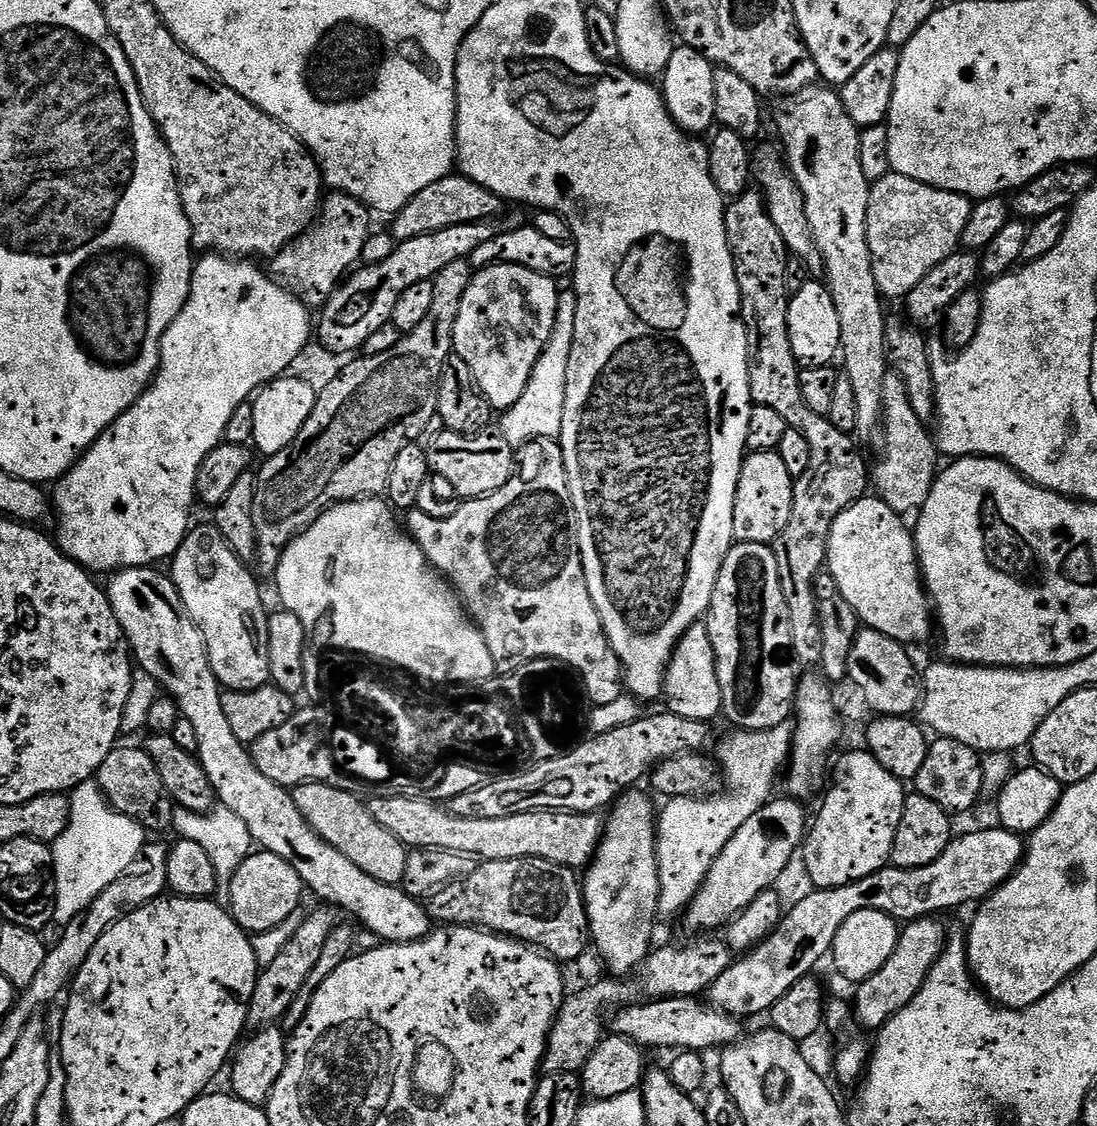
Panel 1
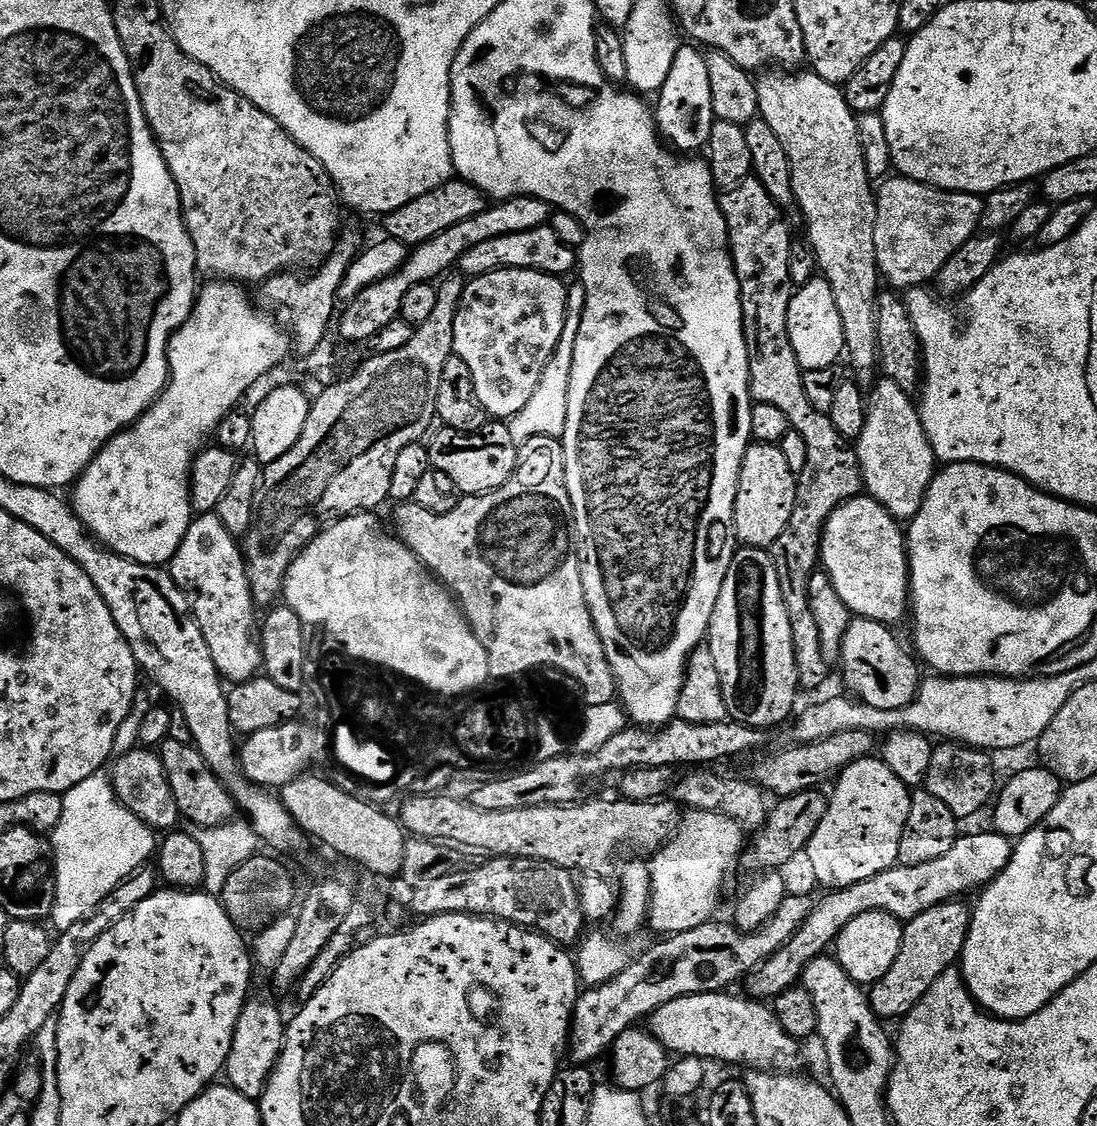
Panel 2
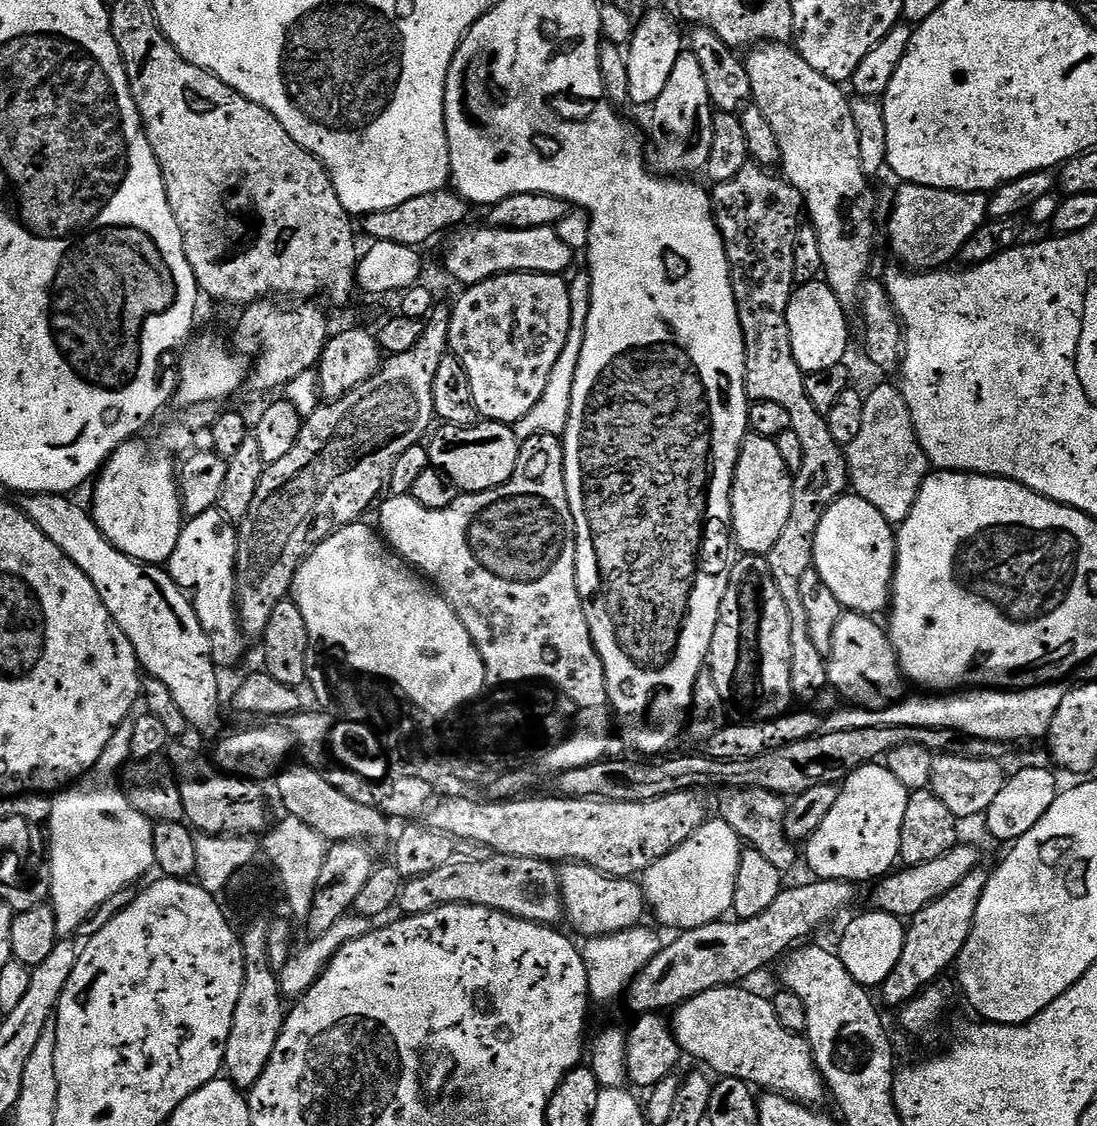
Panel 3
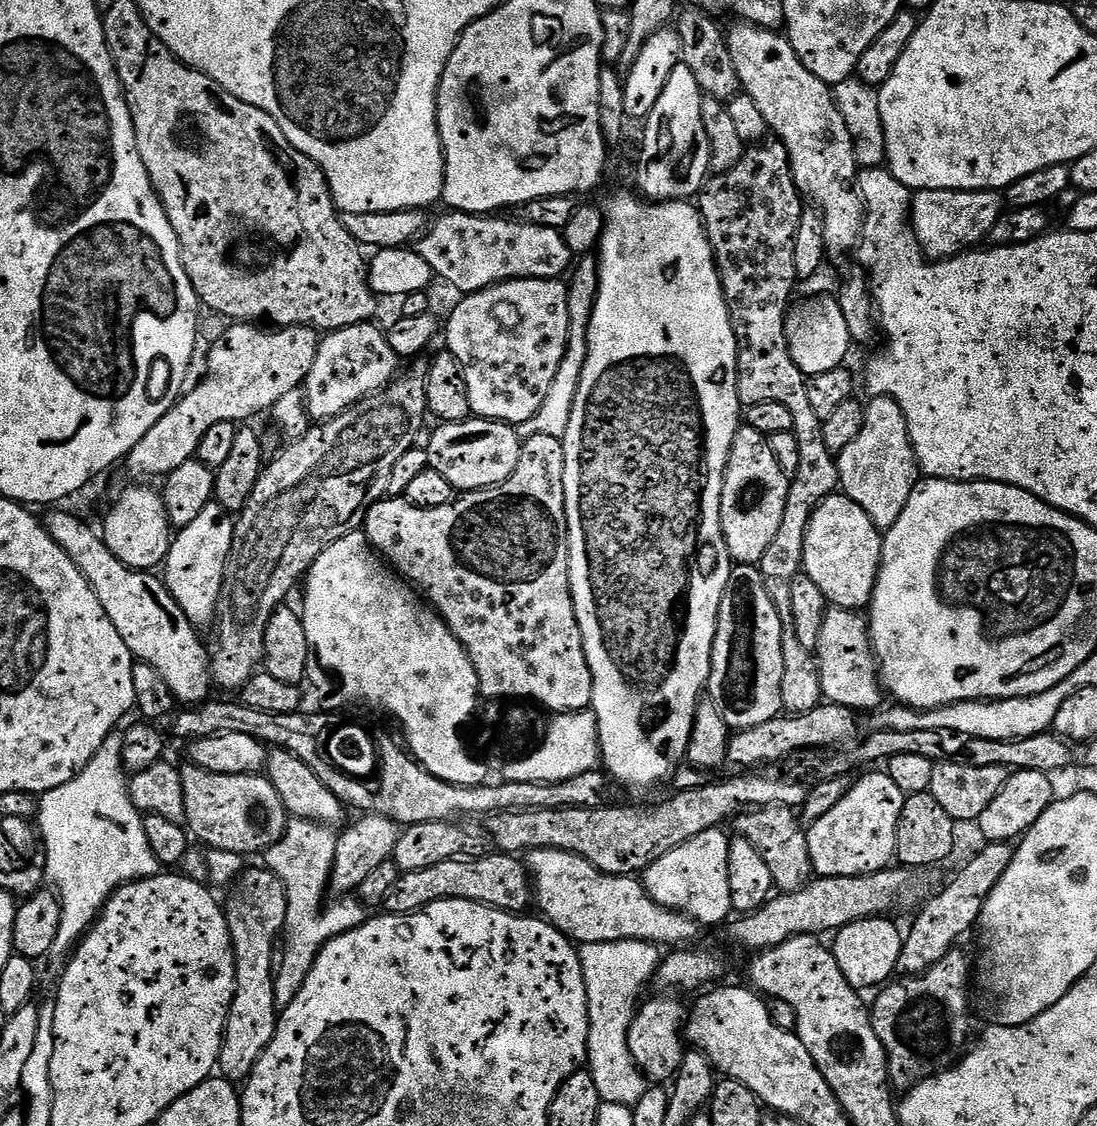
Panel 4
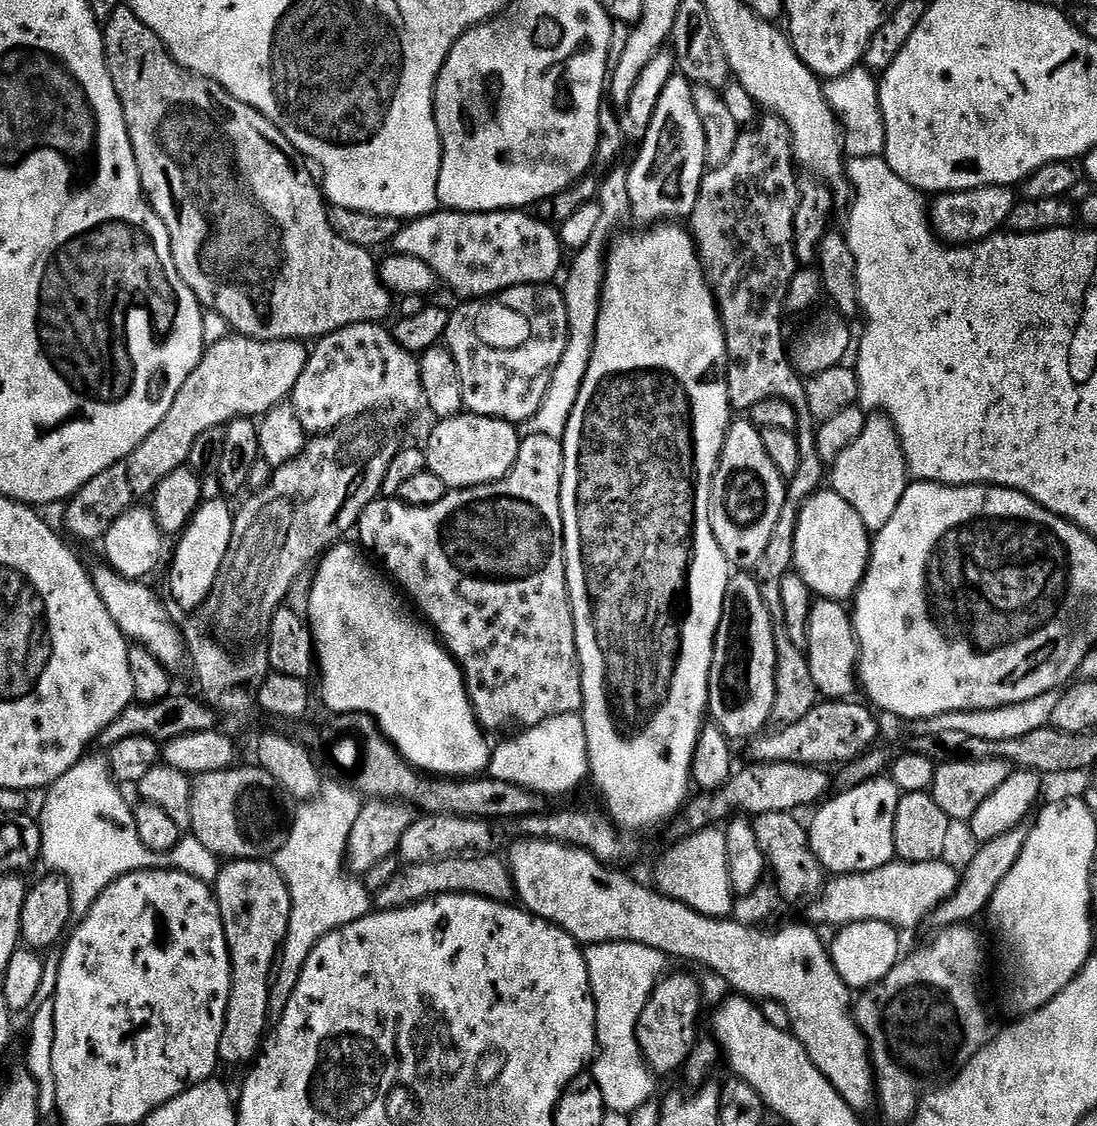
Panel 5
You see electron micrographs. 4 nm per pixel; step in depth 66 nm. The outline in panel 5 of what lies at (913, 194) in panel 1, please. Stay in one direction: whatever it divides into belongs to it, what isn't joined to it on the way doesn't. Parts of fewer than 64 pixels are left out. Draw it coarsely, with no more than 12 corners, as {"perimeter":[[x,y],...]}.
{"perimeter":[[995,184],[937,195],[932,230],[949,246],[988,240],[1018,196]]}

